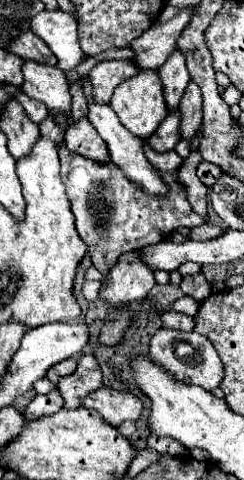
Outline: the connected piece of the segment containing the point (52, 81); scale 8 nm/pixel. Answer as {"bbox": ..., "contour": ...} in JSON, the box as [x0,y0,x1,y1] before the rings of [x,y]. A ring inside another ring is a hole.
{"bbox":[23,61,71,119],"contour":[[[25,61],[23,75],[23,93],[27,93],[35,101],[45,103],[49,113],[65,115],[65,119],[71,117],[69,81],[63,71],[59,71],[57,67],[39,65],[35,61]]]}

